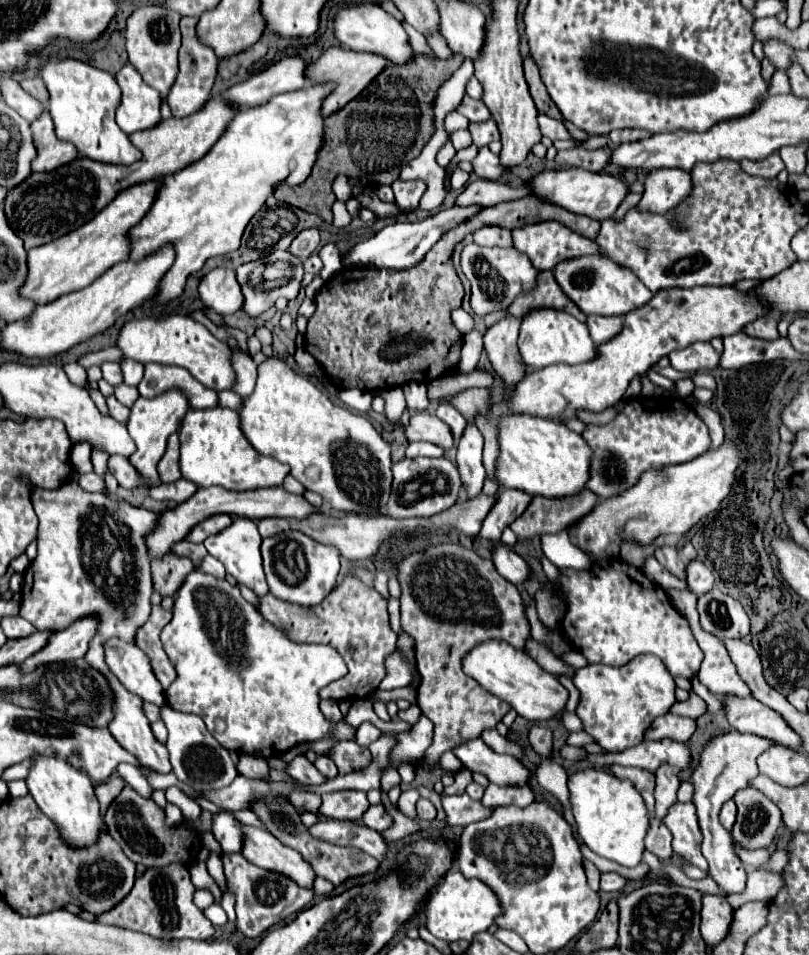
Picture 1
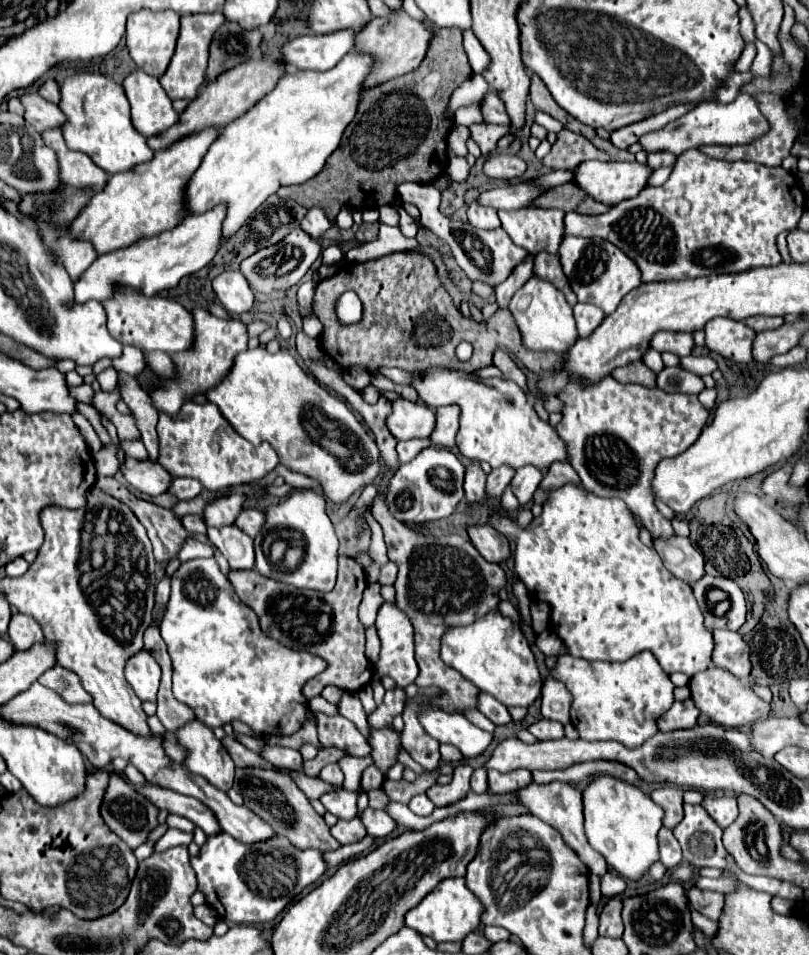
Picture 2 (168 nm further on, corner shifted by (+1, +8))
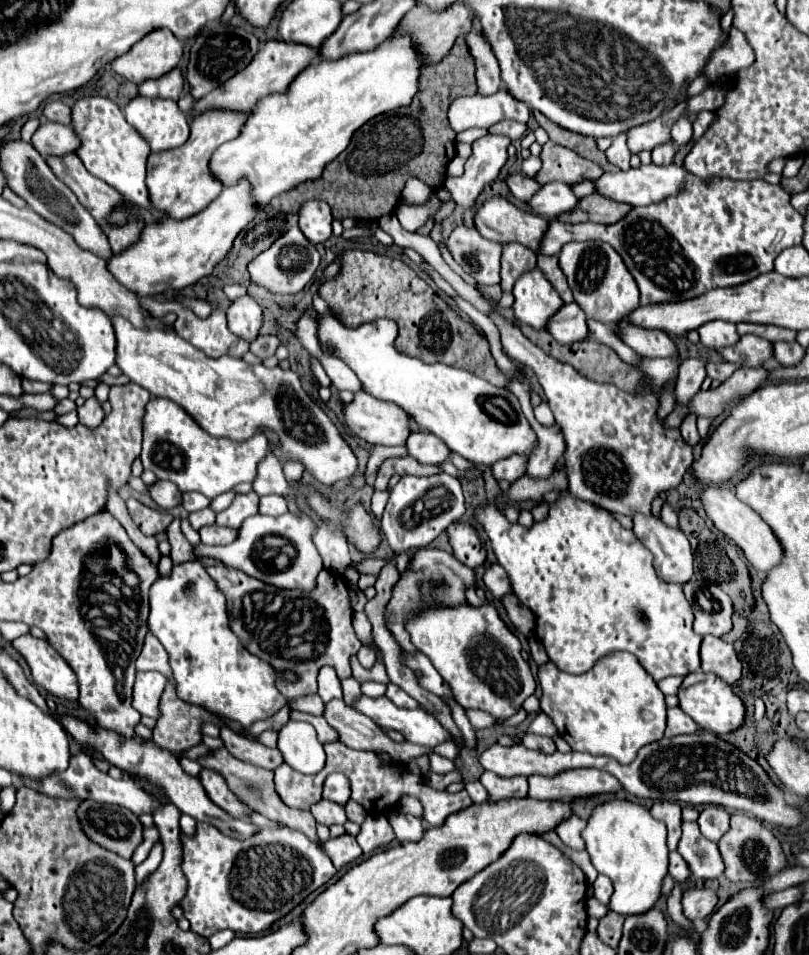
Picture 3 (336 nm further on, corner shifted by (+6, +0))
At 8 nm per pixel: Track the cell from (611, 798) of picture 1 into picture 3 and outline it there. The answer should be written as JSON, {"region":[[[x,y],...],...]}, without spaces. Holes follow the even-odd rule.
{"region":[[[610,801],[594,809],[592,817],[588,819],[586,829],[582,831],[586,841],[586,851],[592,857],[594,867],[598,873],[606,875],[614,883],[614,895],[608,907],[618,915],[644,915],[656,907],[658,899],[662,897],[662,881],[668,875],[668,847],[666,847],[666,825],[654,821],[650,811],[638,803],[630,801]]]}

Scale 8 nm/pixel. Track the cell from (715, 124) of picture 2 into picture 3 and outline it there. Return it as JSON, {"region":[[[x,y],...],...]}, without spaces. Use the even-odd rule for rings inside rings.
{"region":[[[680,101],[680,105],[676,105],[672,111],[662,113],[658,119],[626,131],[626,143],[630,153],[640,153],[646,149],[652,151],[654,145],[660,145],[662,141],[670,141],[670,127],[682,115],[684,109],[686,109],[686,101]]]}

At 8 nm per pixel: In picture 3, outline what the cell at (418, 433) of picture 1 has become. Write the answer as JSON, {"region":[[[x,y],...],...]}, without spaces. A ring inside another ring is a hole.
{"region":[[[364,391],[354,393],[354,399],[342,405],[342,415],[344,415],[346,429],[354,437],[370,445],[404,445],[406,437],[410,435],[410,427],[408,427],[410,419],[406,417],[406,413],[402,413],[402,409],[398,409],[396,405],[390,405],[388,401],[376,399]]]}

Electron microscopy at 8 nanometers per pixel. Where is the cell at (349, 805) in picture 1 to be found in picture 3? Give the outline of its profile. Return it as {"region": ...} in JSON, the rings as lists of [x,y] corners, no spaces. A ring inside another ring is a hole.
{"region":[[[326,799],[314,803],[310,811],[312,811],[314,819],[318,823],[326,825],[326,827],[330,827],[330,825],[344,825],[346,823],[346,811],[344,811],[344,807],[342,805],[334,805],[334,803],[326,801]]]}

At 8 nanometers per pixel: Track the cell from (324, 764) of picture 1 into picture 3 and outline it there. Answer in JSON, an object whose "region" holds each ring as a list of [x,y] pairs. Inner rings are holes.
{"region":[[[332,773],[328,775],[326,783],[324,783],[324,799],[334,801],[338,805],[346,805],[350,799],[350,781],[344,773]]]}

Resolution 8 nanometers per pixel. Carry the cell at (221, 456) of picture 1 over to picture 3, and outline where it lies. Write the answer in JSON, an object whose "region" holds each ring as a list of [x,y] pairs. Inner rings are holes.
{"region":[[[160,397],[150,399],[148,405],[146,405],[146,409],[144,409],[142,435],[144,435],[144,439],[142,439],[140,459],[142,459],[144,469],[154,471],[158,479],[168,479],[168,481],[176,483],[178,489],[182,489],[184,493],[186,491],[198,491],[198,493],[204,493],[208,499],[214,499],[216,495],[230,491],[232,483],[236,483],[236,485],[238,483],[252,483],[254,477],[256,477],[258,463],[268,453],[268,441],[260,433],[254,435],[254,437],[250,437],[250,439],[246,439],[246,441],[240,441],[240,443],[224,439],[224,437],[212,437],[210,433],[206,433],[204,429],[200,429],[196,425],[196,421],[190,419],[190,415],[180,405],[176,405],[170,399],[160,399]]]}

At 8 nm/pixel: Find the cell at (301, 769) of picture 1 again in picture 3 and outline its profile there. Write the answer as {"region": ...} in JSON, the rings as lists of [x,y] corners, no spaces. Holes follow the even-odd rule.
{"region":[[[228,727],[220,729],[220,739],[222,739],[224,747],[228,749],[228,753],[240,761],[246,761],[246,763],[270,769],[270,771],[274,771],[280,763],[284,763],[282,753],[278,753],[278,749],[270,749],[258,741],[240,737],[234,731],[230,731]]]}

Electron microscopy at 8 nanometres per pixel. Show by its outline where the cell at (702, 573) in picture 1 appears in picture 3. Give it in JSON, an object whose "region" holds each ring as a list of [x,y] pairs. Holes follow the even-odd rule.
{"region":[[[632,513],[632,531],[634,535],[642,541],[642,545],[654,555],[654,569],[656,575],[666,581],[666,583],[686,583],[690,581],[694,569],[692,569],[692,547],[688,537],[674,527],[668,527],[660,517],[656,515],[642,515],[642,513]]]}

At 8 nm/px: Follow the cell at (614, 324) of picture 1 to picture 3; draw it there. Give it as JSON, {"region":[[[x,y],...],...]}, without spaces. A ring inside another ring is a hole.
{"region":[[[578,303],[562,305],[546,325],[546,331],[558,341],[558,343],[574,343],[582,341],[582,337],[588,337],[588,325],[586,315],[580,309]]]}

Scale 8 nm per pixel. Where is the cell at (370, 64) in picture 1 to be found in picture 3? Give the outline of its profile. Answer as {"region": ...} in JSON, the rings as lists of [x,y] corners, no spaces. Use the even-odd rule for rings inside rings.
{"region":[[[456,1],[454,5],[450,5],[448,9],[442,9],[442,11],[432,11],[426,5],[418,5],[418,9],[414,9],[414,13],[410,13],[410,17],[406,17],[406,21],[402,21],[402,25],[398,25],[396,31],[406,29],[414,37],[414,41],[418,43],[418,49],[422,51],[424,61],[438,63],[452,49],[454,41],[460,35],[470,33],[472,27],[474,27],[474,13],[466,5]]]}

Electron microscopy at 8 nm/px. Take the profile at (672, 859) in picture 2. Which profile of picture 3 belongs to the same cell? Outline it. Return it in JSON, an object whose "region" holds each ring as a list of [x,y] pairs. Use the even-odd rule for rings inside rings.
{"region":[[[670,853],[670,875],[680,881],[680,883],[686,883],[690,879],[690,869],[686,865],[686,861],[682,859],[680,853]]]}

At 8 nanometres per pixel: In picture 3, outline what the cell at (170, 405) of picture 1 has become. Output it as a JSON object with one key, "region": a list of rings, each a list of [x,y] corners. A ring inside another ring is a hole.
{"region":[[[138,297],[141,306],[148,310],[153,317],[162,317],[170,312],[176,313],[176,315],[178,315],[176,325],[174,325],[174,327],[176,327],[176,333],[178,333],[180,337],[184,337],[186,341],[190,341],[196,349],[202,349],[208,357],[214,357],[214,359],[222,357],[222,355],[242,357],[242,355],[248,351],[246,341],[242,341],[238,335],[234,335],[234,333],[228,329],[226,313],[224,313],[222,309],[218,309],[218,307],[212,309],[210,317],[206,317],[206,319],[198,319],[190,309],[186,309],[186,307],[182,307],[182,305],[178,305],[178,303],[172,303],[172,301],[160,302],[151,297]]]}

